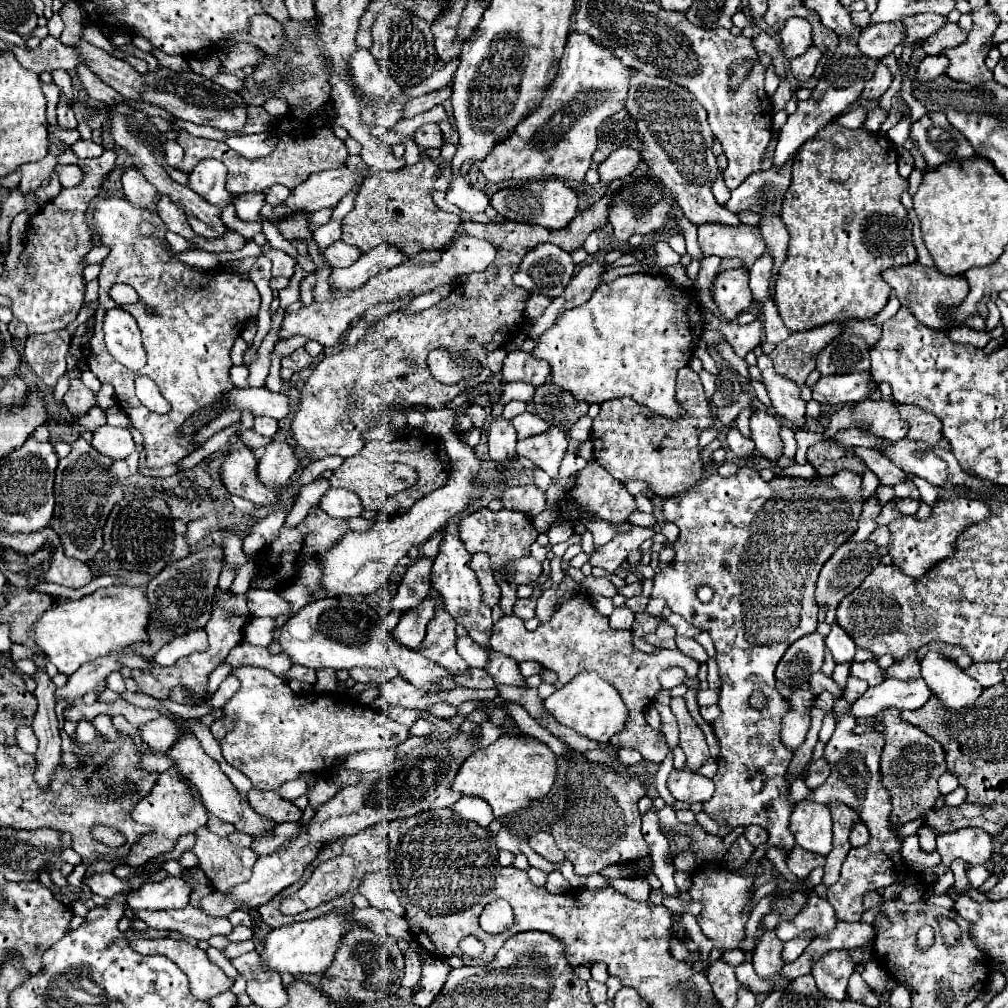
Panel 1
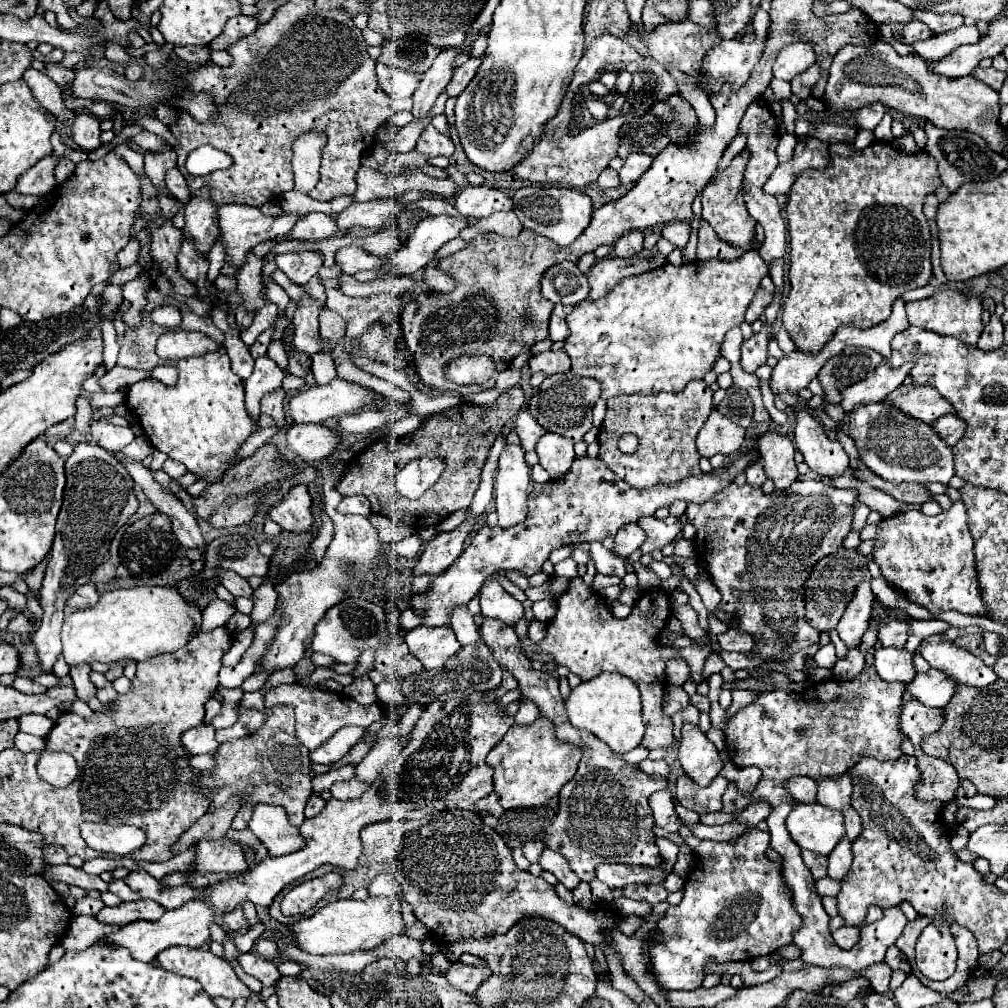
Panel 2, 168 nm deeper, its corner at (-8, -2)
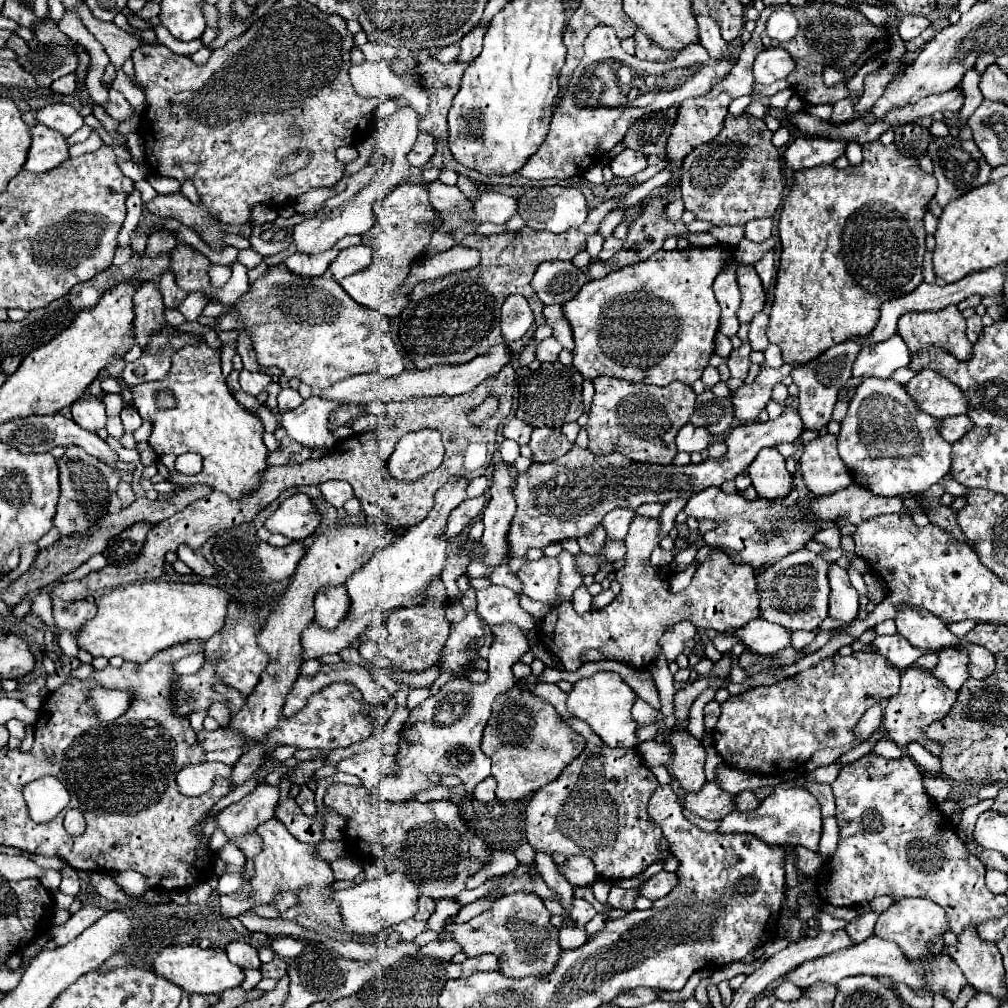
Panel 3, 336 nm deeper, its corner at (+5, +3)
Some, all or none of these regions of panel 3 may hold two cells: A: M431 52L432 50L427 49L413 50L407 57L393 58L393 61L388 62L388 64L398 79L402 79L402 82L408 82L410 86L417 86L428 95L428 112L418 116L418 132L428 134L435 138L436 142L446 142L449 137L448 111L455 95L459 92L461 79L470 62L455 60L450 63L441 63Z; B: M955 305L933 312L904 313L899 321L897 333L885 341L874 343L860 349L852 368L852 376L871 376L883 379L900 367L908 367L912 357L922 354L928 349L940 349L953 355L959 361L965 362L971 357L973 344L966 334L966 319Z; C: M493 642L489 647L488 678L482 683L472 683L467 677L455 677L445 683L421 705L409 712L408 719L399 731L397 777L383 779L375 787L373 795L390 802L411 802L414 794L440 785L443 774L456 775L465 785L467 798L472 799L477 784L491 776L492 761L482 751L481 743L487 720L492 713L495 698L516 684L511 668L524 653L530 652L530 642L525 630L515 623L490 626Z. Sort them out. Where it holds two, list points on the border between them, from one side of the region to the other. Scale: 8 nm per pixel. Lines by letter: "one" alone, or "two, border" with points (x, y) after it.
A: one
B: two, border (897, 332), (905, 344), (912, 356)
C: one

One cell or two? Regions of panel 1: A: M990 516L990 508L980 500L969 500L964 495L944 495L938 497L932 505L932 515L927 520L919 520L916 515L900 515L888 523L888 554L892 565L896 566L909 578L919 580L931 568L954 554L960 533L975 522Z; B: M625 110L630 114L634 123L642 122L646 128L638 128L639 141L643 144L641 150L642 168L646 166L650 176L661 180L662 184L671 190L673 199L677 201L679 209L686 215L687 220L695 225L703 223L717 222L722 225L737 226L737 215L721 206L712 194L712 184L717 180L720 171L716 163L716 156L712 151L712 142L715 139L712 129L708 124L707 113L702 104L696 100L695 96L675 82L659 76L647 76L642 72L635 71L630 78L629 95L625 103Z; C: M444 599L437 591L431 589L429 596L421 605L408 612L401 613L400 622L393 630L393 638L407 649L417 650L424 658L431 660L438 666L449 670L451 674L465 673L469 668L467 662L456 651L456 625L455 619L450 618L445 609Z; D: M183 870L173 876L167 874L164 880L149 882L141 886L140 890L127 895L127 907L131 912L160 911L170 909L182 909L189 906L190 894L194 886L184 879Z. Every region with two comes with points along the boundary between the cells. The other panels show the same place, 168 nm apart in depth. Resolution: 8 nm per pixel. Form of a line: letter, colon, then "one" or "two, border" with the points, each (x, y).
A: one
B: one
C: two, border (437, 594), (431, 598), (436, 605), (434, 616), (427, 624), (425, 635), (417, 651)
D: one

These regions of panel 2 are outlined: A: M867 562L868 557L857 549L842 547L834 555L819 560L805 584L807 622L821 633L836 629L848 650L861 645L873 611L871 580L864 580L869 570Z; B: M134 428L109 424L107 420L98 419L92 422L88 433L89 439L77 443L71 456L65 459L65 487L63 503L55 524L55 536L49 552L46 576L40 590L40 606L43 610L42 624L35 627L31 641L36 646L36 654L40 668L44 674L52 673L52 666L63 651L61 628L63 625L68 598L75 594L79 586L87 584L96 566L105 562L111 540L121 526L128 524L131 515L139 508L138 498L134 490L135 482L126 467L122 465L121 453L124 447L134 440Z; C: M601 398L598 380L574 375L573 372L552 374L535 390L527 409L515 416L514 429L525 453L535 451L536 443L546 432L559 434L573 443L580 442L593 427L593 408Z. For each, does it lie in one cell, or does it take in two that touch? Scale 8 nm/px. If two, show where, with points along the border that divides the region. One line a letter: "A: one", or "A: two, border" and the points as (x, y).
A: two, border (864, 581), (856, 587), (856, 591), (835, 628)
B: two, border (88, 439), (104, 448), (120, 456)
C: two, border (527, 408), (536, 420), (546, 431)

